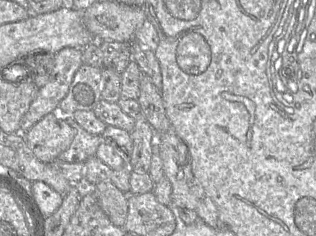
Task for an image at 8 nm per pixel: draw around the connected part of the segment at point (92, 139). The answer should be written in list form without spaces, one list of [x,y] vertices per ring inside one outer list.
[[[67,116],[67,121],[75,130],[75,136],[69,148],[59,155],[58,160],[68,163],[85,162],[95,156],[98,146],[102,143],[101,135],[87,132],[73,116]]]

